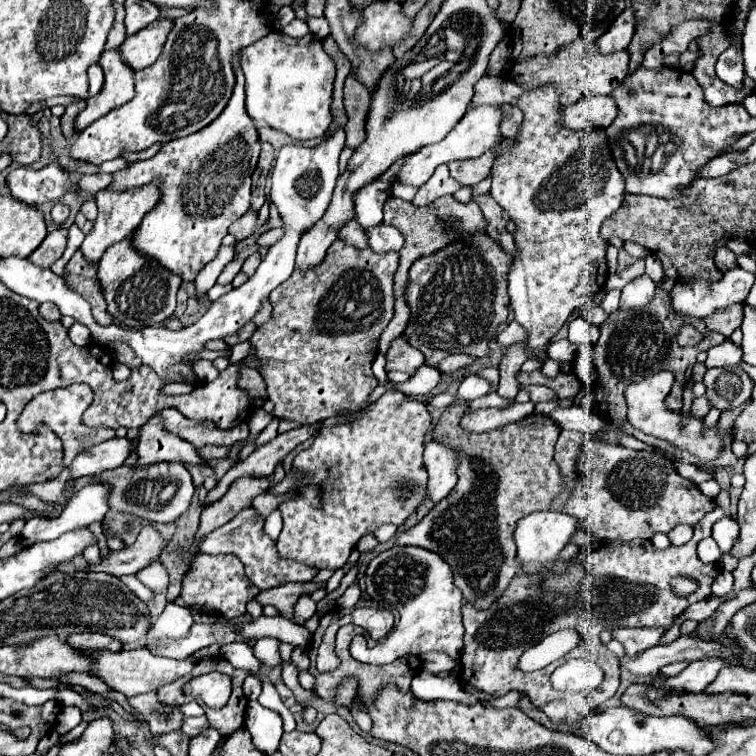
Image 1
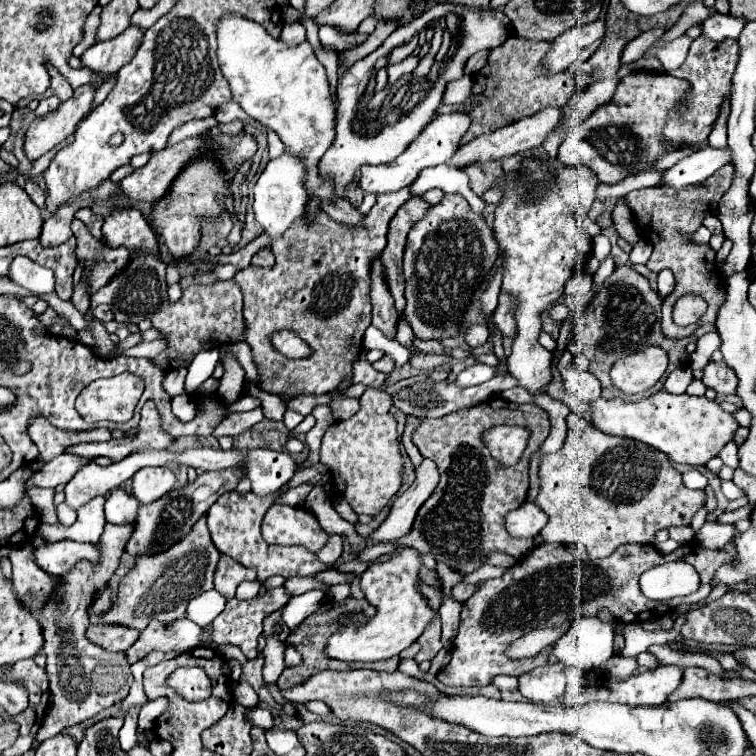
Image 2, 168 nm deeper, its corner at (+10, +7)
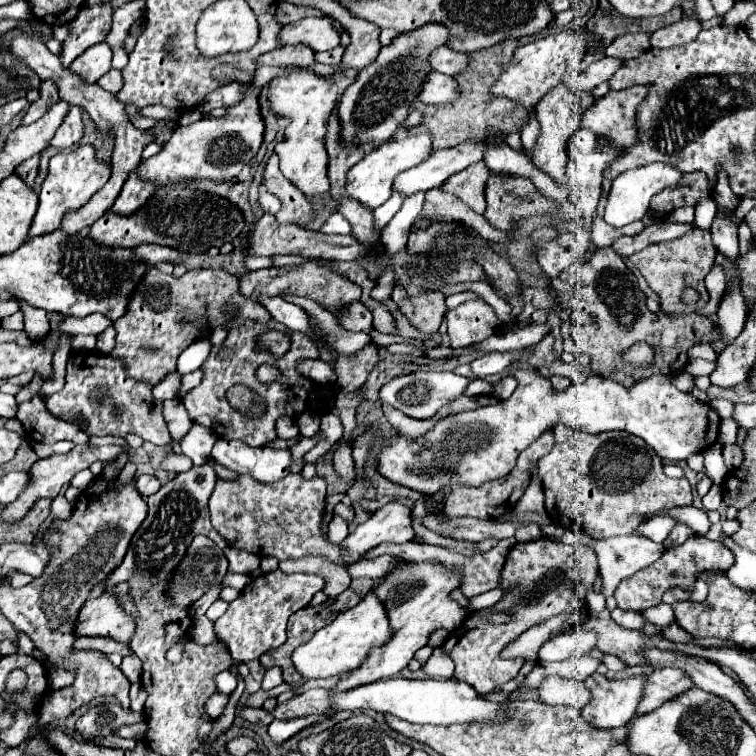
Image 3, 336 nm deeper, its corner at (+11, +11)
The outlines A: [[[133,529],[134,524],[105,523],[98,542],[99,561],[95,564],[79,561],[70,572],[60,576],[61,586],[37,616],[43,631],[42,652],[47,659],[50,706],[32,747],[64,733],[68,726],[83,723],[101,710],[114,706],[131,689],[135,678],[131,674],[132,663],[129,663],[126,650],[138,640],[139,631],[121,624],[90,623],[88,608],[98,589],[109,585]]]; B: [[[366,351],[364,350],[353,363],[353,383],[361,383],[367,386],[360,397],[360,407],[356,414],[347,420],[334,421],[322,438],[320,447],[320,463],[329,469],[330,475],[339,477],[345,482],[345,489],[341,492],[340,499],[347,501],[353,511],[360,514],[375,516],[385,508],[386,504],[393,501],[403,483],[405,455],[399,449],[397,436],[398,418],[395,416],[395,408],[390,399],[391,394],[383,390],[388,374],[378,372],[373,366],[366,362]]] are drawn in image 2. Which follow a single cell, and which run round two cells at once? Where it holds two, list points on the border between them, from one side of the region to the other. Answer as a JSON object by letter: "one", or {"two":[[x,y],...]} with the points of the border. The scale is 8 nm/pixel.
{"A":{"two":[[89,622],[85,629],[85,634],[89,639],[111,651],[125,651]]},"B":"one"}

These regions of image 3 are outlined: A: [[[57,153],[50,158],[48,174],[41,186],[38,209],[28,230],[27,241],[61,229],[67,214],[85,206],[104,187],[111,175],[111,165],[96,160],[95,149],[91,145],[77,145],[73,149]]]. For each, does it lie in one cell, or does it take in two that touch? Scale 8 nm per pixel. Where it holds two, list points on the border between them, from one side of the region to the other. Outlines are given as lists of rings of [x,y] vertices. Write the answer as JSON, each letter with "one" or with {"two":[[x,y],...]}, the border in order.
{"A":"one"}

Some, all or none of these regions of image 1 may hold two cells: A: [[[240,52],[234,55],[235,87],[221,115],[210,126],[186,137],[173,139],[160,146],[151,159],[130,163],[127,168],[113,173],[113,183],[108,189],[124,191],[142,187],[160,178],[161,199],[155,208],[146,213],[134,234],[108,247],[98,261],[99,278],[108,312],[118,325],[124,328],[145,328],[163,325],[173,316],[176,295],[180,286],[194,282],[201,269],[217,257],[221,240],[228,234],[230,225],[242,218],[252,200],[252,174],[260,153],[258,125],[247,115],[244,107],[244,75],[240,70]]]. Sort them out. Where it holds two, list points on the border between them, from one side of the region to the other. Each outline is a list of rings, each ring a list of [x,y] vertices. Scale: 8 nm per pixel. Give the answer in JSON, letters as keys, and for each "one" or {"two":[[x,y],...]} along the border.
{"A":{"two":[[133,234],[131,241],[138,250],[145,255],[155,258],[175,272],[183,282]]}}

